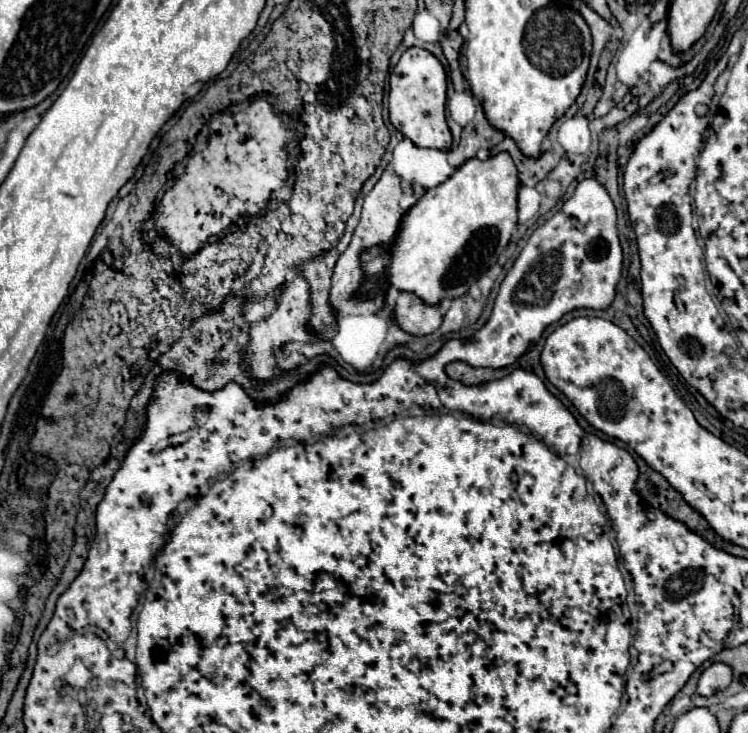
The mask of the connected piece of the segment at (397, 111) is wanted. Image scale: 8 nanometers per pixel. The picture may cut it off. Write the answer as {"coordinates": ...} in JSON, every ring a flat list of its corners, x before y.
{"coordinates":[[420,47,406,49,390,73,388,93,390,123,416,147,448,151,452,145,452,133,446,125,444,105,446,105,446,71,442,63,426,49]]}

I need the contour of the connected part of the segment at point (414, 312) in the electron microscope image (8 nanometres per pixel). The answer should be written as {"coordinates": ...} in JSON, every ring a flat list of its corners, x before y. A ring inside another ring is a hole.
{"coordinates":[[400,293,396,299,396,323,410,335,430,335,442,323,440,305,428,307,412,293]]}

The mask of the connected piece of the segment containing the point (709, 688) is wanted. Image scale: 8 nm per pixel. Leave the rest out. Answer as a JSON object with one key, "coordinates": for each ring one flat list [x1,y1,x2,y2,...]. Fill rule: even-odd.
{"coordinates":[[714,663,700,675,696,691,702,697,712,697,714,693,726,689,730,681,732,681,732,669,726,663]]}

